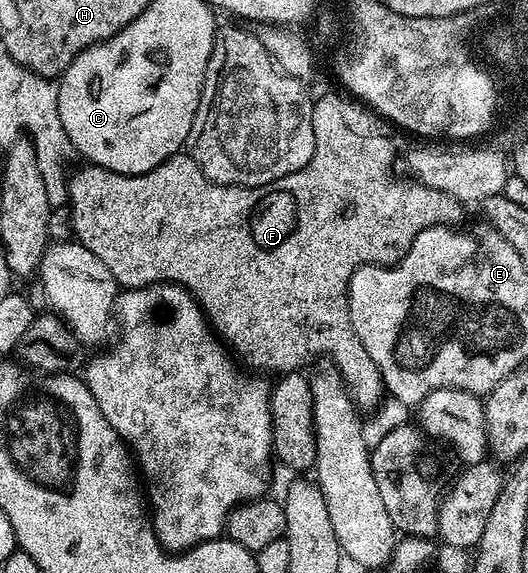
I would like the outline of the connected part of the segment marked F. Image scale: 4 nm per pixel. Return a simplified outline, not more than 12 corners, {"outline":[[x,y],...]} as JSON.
{"outline":[[312,102],[311,163],[82,164],[72,236],[180,285],[250,370],[386,396],[349,280],[466,206]]}

